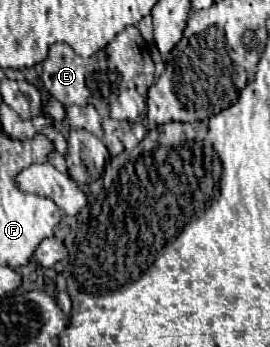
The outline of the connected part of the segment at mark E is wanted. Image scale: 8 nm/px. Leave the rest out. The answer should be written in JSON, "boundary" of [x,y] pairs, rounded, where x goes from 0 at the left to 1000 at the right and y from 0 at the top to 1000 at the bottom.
{"boundary":[[[204,124],[159,176],[152,233],[226,303],[330,303],[344,262],[322,251],[322,216],[352,199],[337,187],[330,170],[285,159],[256,130]]]}

